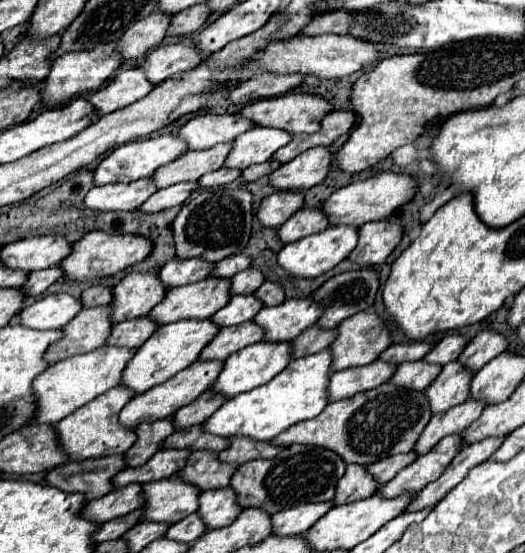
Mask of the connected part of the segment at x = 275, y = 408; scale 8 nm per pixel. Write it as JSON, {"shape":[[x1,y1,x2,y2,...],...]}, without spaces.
{"shape":[[330,349,290,361,290,365,266,385,228,399,214,415,202,423,202,429,220,437,250,437,256,441,274,439,288,427,316,417,328,405,326,383,330,377,330,363]]}

